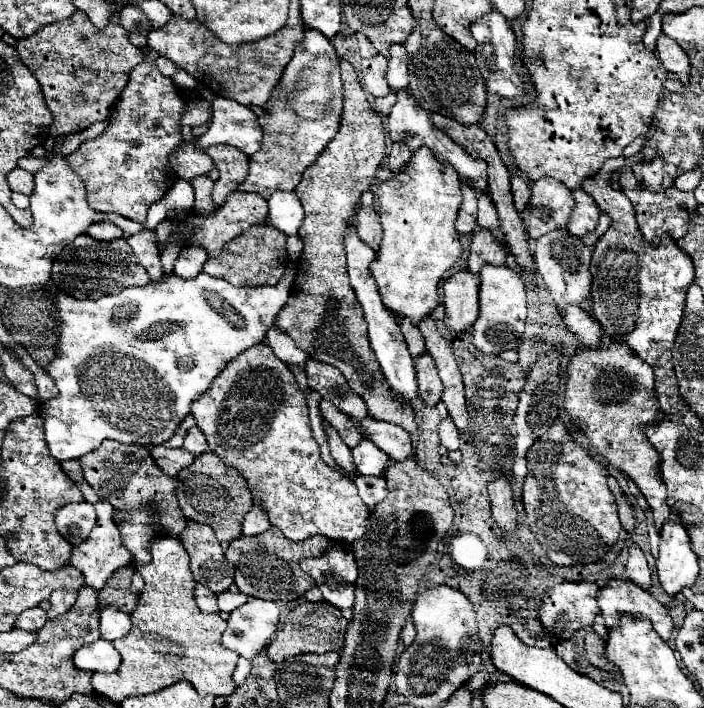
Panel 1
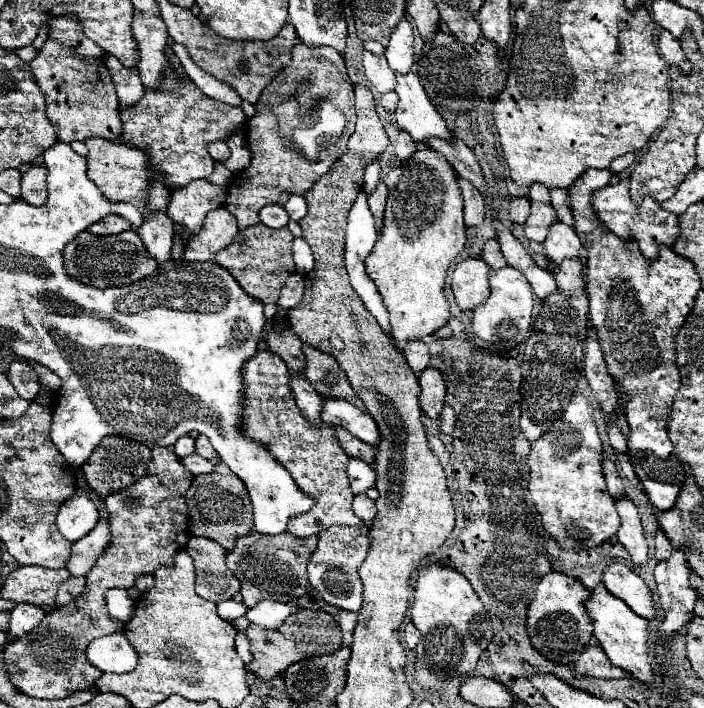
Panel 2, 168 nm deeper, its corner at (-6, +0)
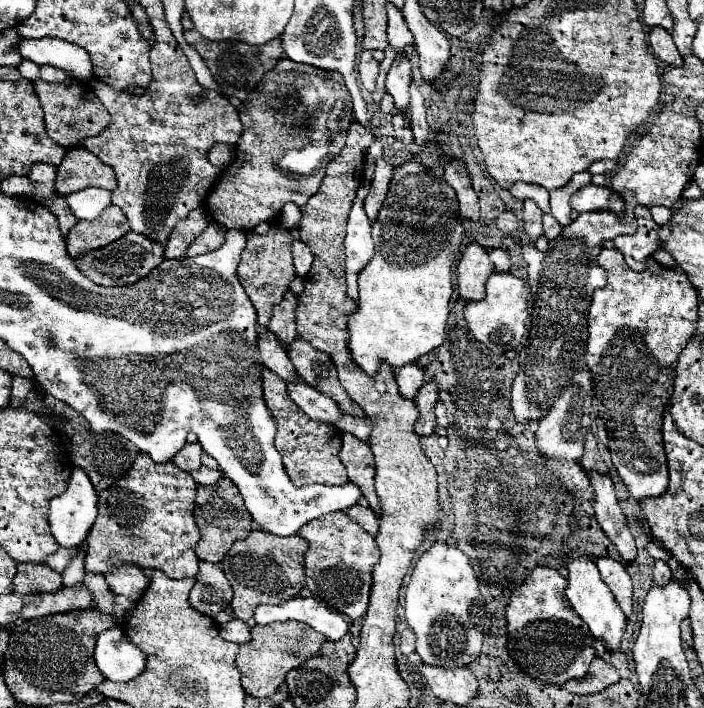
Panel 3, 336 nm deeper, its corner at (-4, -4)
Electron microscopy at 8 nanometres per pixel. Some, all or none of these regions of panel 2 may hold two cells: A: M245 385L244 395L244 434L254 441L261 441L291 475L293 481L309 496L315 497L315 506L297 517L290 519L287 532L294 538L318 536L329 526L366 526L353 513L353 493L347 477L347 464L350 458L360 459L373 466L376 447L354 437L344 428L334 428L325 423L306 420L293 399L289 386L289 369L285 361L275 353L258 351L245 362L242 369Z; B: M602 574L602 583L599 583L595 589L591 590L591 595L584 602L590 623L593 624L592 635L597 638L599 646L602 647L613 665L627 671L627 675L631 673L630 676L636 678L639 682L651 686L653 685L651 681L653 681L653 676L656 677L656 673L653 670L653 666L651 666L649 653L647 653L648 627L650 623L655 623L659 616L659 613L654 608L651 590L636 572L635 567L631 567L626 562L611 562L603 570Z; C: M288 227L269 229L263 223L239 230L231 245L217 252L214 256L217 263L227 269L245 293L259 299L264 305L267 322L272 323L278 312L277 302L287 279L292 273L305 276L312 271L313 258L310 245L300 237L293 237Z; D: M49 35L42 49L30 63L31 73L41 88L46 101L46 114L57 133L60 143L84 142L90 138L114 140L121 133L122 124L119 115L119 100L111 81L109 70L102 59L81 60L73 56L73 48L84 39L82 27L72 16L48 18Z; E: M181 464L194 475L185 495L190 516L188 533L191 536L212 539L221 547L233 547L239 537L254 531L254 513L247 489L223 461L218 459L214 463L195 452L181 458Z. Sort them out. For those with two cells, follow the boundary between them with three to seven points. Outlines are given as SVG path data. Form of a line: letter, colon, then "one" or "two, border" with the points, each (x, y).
A: two, border (335, 428), (337, 442), (350, 457)
B: two, border (602, 581), (610, 592), (620, 598), (634, 612), (651, 622)
C: two, border (294, 237), (291, 243), (291, 255), (296, 271)
D: one
E: two, border (215, 463), (211, 472), (194, 476)

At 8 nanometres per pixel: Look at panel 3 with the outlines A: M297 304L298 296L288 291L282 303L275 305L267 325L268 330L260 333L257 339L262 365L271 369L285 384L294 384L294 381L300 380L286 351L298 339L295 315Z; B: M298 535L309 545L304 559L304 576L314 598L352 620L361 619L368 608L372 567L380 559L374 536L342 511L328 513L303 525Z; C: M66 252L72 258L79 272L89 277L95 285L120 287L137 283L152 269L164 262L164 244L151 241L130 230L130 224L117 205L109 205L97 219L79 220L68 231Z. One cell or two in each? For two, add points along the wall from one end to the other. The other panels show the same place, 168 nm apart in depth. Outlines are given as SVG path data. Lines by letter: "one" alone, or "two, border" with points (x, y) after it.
A: two, border (267, 330), (274, 335), (285, 350)
B: one
C: two, border (130, 230), (111, 242), (81, 253), (74, 258)

